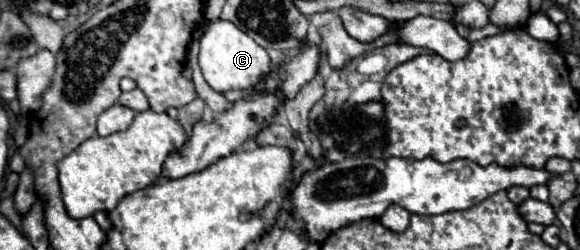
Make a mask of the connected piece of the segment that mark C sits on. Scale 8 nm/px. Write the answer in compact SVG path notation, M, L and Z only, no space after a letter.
M218 18L206 24L206 32L200 40L200 68L206 82L218 92L252 88L270 72L270 56L246 32L240 32L232 22Z

